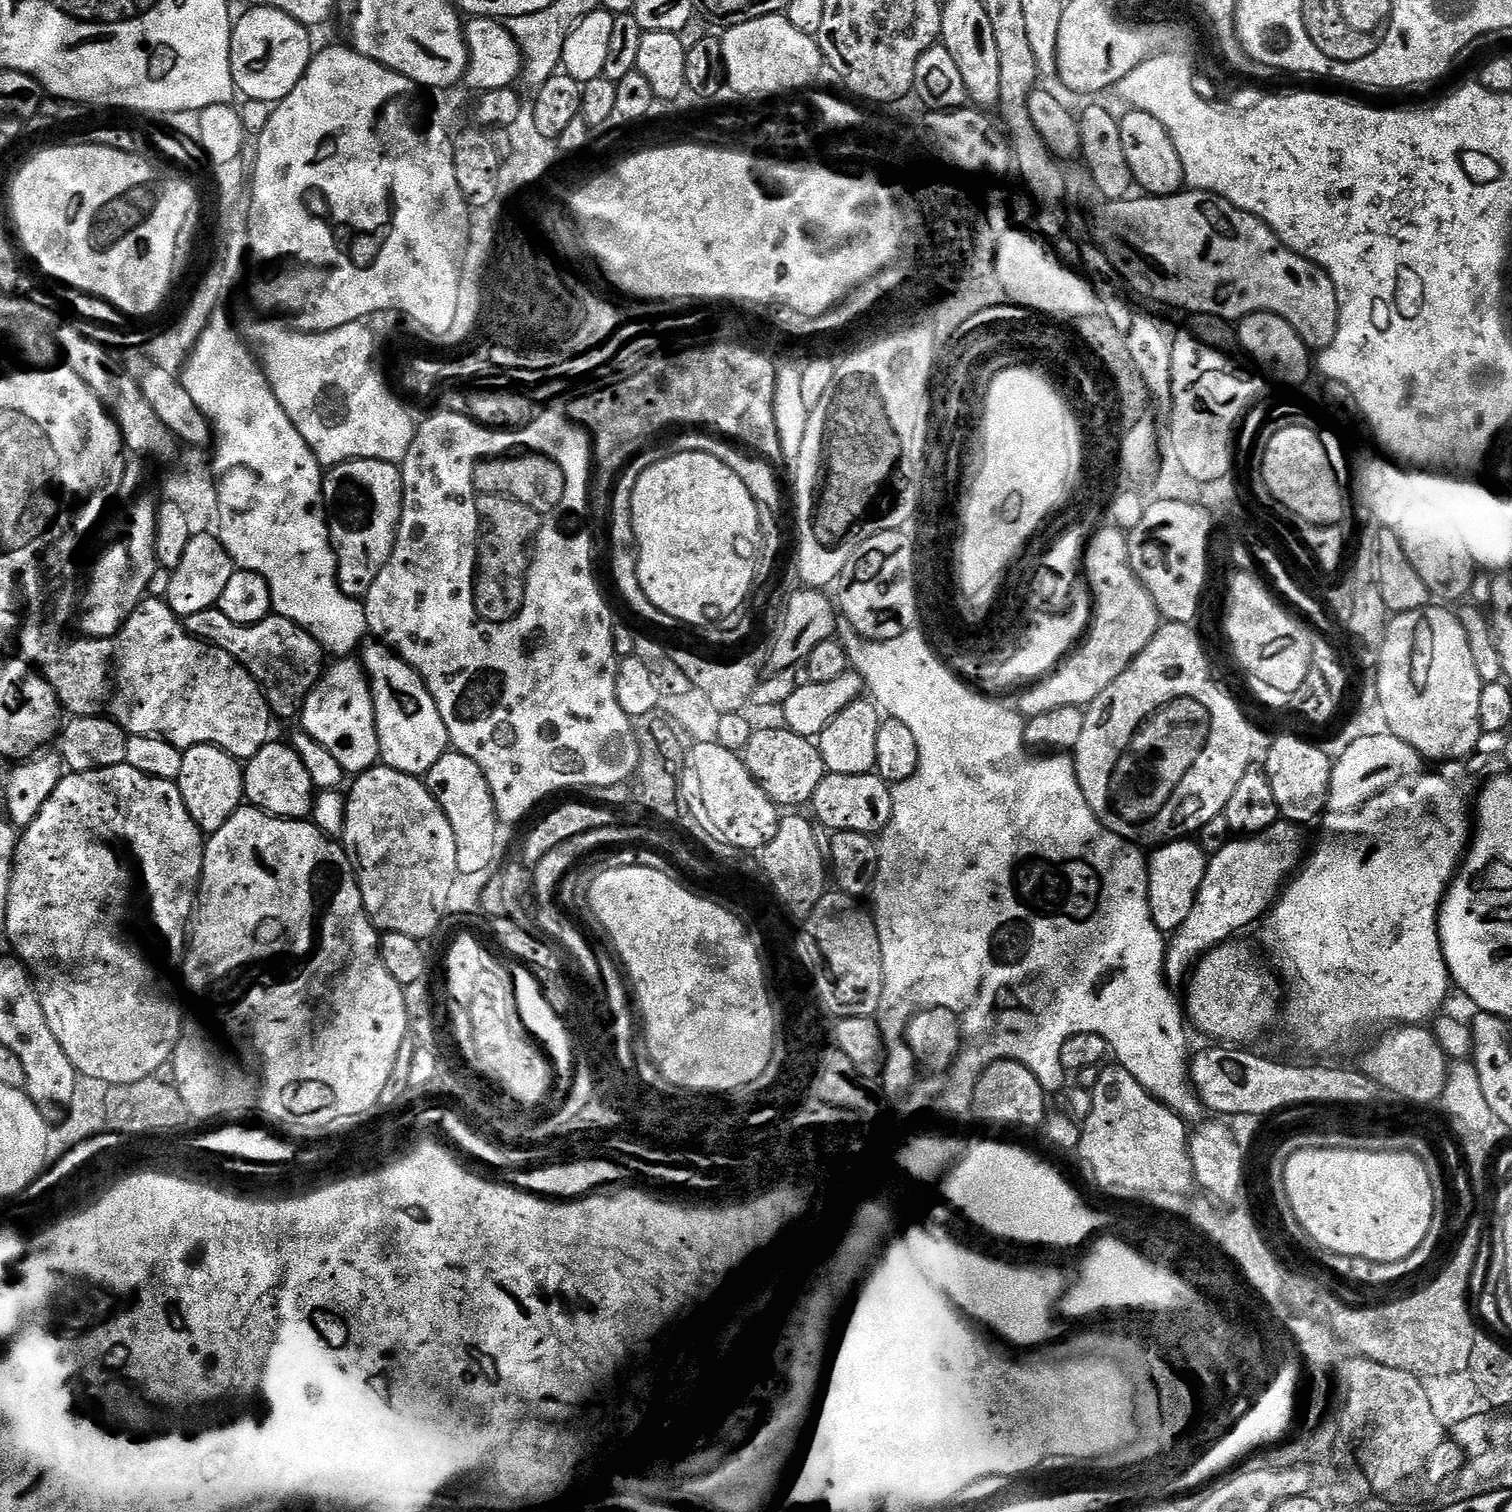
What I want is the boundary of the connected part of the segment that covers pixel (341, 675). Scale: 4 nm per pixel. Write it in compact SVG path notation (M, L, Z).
M340 658L323 669L316 685L302 701L300 726L344 767L345 773L359 774L377 767L380 760L380 742L376 725L372 683L363 663L356 658Z

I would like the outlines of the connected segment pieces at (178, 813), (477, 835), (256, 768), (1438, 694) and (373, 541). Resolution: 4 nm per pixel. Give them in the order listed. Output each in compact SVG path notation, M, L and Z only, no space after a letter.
M109 762L87 770L72 771L60 779L50 798L46 798L46 806L38 810L38 818L34 818L34 822L30 822L20 832L14 870L8 887L6 926L3 931L12 943L11 951L31 972L36 993L42 1002L42 1014L46 1014L50 1031L54 1038L58 1038L62 1050L66 1050L66 1058L70 1058L77 1073L86 1078L98 1078L110 1086L142 1082L155 1077L171 1061L176 1044L180 1041L182 1015L180 1016L180 1004L176 1001L176 971L185 963L186 949L190 944L190 925L198 904L200 875L204 873L206 836L190 814L176 780L151 776L127 762Z
M455 750L444 752L438 762L430 766L426 773L426 783L454 830L454 840L458 842L458 873L487 873L497 863L496 843L500 840L502 821L496 815L490 782L478 762Z
M291 743L263 744L252 759L243 765L244 794L249 805L263 808L273 816L304 818L311 813L314 785L302 758Z
M1429 606L1427 608L1419 608L1413 612L1401 612L1393 615L1387 622L1387 628L1384 632L1384 638L1379 644L1378 653L1380 653L1380 661L1375 661L1374 667L1377 670L1377 698L1379 700L1378 712L1384 715L1384 720L1388 723L1387 731L1393 736L1402 738L1402 742L1406 742L1410 746L1414 746L1414 750L1418 750L1418 754L1423 756L1425 761L1432 760L1460 760L1472 755L1481 747L1480 739L1482 733L1480 730L1479 712L1482 699L1482 690L1484 683L1478 674L1477 667L1474 666L1474 657L1470 654L1470 641L1466 638L1466 630L1462 630L1462 622L1459 615L1455 611L1447 612L1447 607Z
M348 460L324 477L324 507L330 521L328 533L336 551L336 577L347 596L367 596L374 578L390 558L400 529L404 483L400 468L381 460Z

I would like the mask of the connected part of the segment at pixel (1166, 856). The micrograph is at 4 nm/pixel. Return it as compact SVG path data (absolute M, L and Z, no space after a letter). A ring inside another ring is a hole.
M1195 839L1172 840L1169 844L1161 844L1155 849L1148 861L1148 901L1150 914L1154 918L1154 926L1165 934L1171 934L1190 918L1190 910L1194 910L1194 902L1198 898L1198 890L1202 886L1202 878L1208 869L1209 857Z

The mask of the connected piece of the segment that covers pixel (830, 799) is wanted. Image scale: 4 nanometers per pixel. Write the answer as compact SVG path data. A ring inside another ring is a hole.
M828 772L822 782L818 782L818 790L814 790L811 808L811 815L832 832L857 832L875 837L883 833L892 817L892 790L879 774L863 776Z

